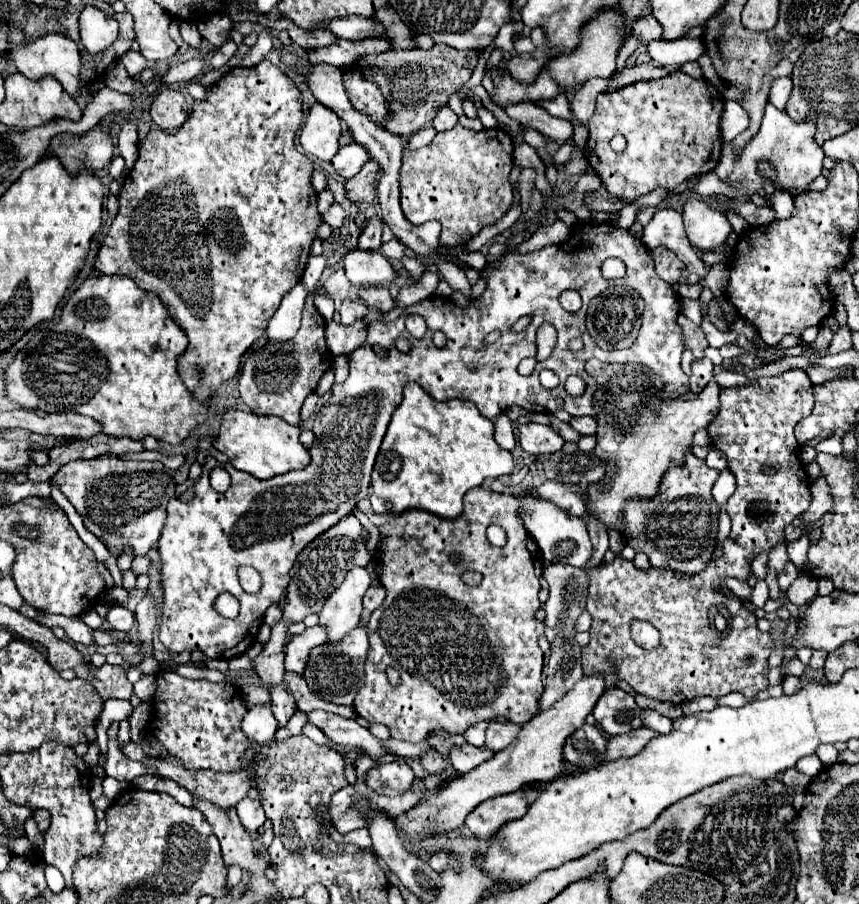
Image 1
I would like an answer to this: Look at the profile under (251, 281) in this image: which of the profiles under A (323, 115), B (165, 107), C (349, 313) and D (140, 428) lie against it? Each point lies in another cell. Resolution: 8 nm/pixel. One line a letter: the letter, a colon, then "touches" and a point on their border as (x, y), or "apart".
A: touches (308, 155)
B: touches (177, 127)
C: apart
D: touches (172, 319)

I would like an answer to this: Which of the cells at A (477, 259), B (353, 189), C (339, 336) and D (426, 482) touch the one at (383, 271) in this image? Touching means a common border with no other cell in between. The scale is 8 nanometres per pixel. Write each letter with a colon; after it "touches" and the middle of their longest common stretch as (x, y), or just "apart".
A: apart
B: apart
C: apart
D: apart

